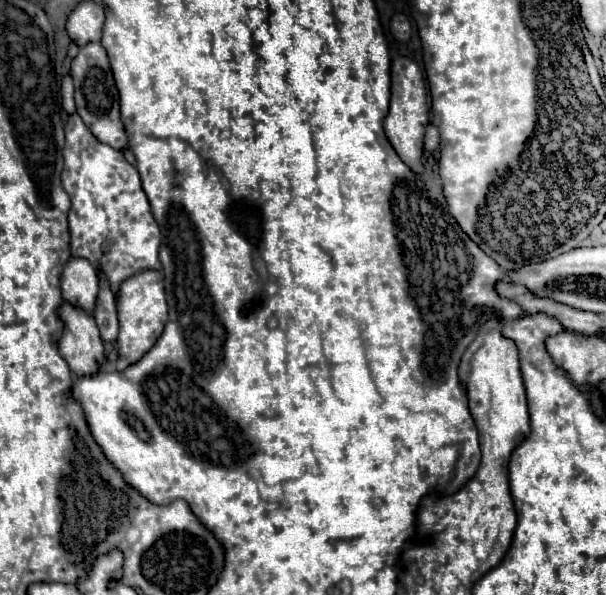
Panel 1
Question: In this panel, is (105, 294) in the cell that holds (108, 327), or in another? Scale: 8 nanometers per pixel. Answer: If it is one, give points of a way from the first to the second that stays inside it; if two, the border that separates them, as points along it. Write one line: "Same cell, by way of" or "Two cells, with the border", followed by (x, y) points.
Same cell, by way of (111, 311)

